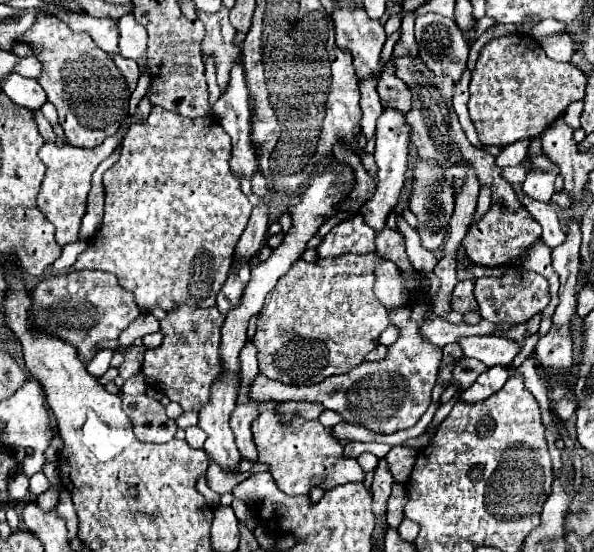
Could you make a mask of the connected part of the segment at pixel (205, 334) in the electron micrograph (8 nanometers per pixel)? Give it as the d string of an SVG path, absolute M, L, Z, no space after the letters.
M181 307L167 313L161 321L161 333L165 341L157 349L149 349L143 361L143 375L149 385L159 387L171 401L179 403L183 411L199 411L209 401L211 385L221 377L223 363L219 357L221 343L221 313L215 307L191 309Z

